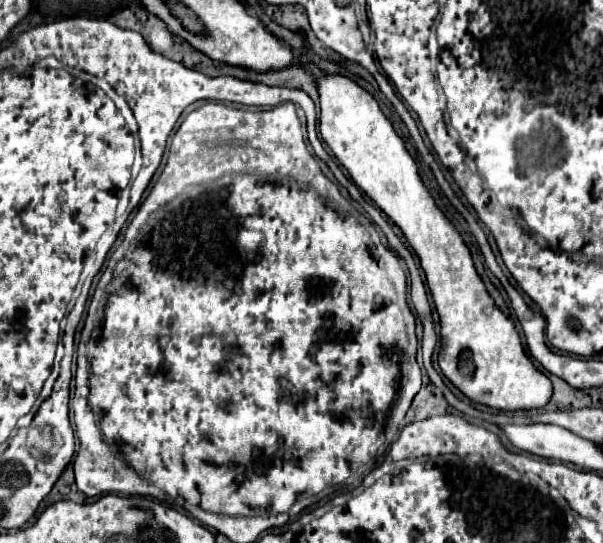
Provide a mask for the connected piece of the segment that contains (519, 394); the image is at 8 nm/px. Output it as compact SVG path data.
M315 71L315 79L319 83L319 95L321 95L321 137L333 151L333 155L339 159L339 163L349 171L355 185L365 191L375 205L401 229L407 243L413 247L413 251L419 257L419 265L425 271L427 285L431 291L431 297L435 301L439 321L441 321L441 353L439 353L439 367L443 375L471 401L479 405L487 405L501 411L529 411L529 409L541 409L551 401L553 385L547 375L543 375L531 359L525 355L521 337L515 329L515 323L505 317L499 307L495 307L493 299L485 291L485 285L481 277L475 271L471 253L467 245L463 243L461 235L455 231L455 227L447 221L447 217L437 209L433 197L425 189L419 173L417 163L407 153L401 137L391 127L389 119L379 109L377 101L361 89L355 81L341 77L341 75L325 75L321 71Z

